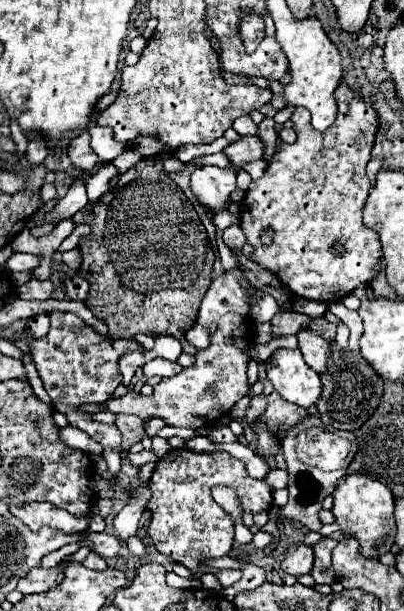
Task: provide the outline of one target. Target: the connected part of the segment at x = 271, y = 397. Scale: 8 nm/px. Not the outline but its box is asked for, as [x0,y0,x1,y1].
[254,368,310,460]

